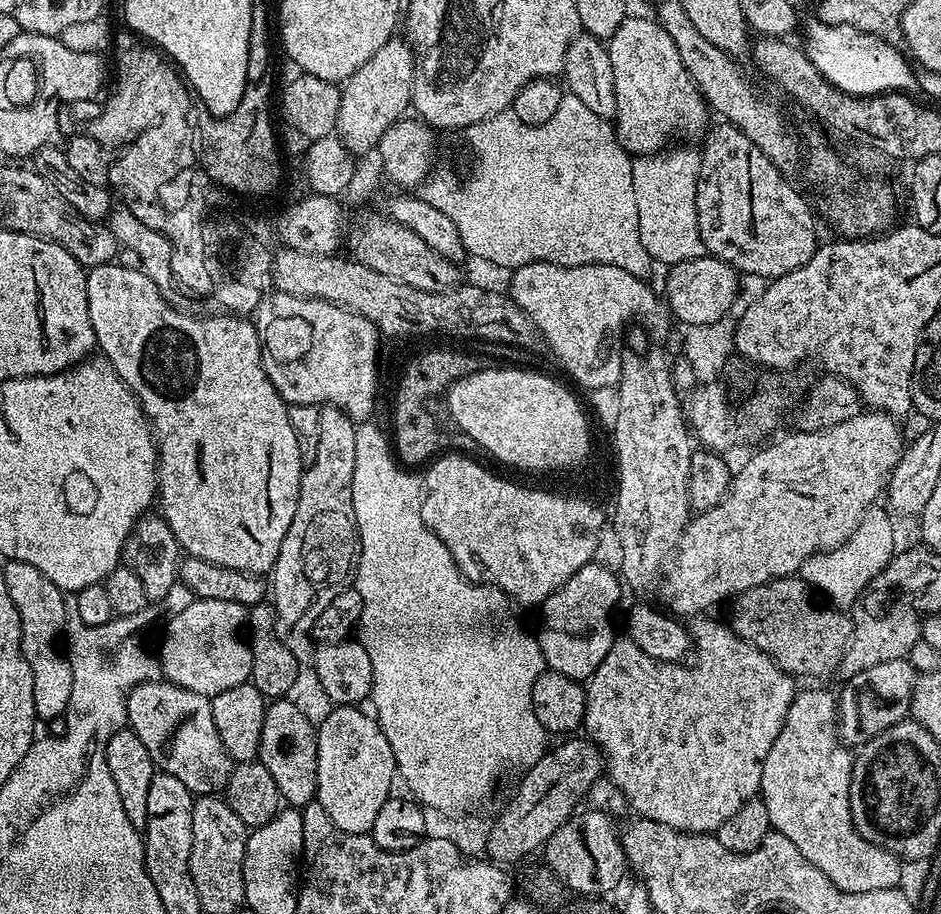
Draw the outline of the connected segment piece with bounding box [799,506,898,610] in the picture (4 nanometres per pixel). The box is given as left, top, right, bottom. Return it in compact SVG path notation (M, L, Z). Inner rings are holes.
M880 506L869 508L862 522L858 522L858 530L854 530L854 534L850 534L850 538L846 538L842 546L814 554L801 566L799 575L809 588L819 593L831 607L851 609L851 604L855 605L859 601L870 581L878 574L882 574L882 570L886 570L888 563L896 555L898 545L896 532L892 529L893 517L883 507L881 508Z

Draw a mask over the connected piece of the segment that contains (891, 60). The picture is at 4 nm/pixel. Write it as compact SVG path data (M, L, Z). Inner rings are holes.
M812 18L806 26L804 49L807 56L830 83L844 92L857 96L879 95L881 92L900 91L914 94L919 91L919 77L902 56L899 47L880 36L862 33L852 26L822 23ZM910 65L910 66L909 66Z

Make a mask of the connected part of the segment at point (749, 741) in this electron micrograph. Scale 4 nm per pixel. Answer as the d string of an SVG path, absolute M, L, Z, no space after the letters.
M700 618L695 621L696 625L691 625L690 635L694 641L694 657L696 656L696 661L687 668L687 663L677 662L674 664L668 664L665 660L655 660L650 658L650 654L642 654L642 650L638 650L638 646L634 646L634 642L627 638L616 638L612 641L612 649L610 654L606 654L606 658L602 658L602 666L598 666L598 670L594 670L592 679L587 681L586 691L588 697L586 698L586 714L584 715L584 722L582 725L583 731L585 732L587 739L591 740L592 743L598 745L600 748L600 753L604 755L604 766L606 769L607 779L612 779L612 784L621 792L622 795L628 799L628 804L633 808L635 815L637 817L653 820L659 824L665 824L670 826L674 830L679 832L703 832L705 834L715 834L715 832L722 826L722 822L726 822L733 814L738 814L738 810L742 810L742 806L746 806L746 802L757 799L758 793L760 791L760 783L762 782L762 766L766 762L766 754L770 754L770 746L774 746L774 738L778 738L778 730L782 730L782 726L786 722L786 714L790 710L792 705L792 700L795 698L798 691L797 681L793 677L789 676L787 672L784 672L780 667L778 667L771 658L765 654L762 650L758 650L758 646L754 646L748 640L744 640L740 635L736 633L735 630L731 628L727 623L724 624L720 620L704 620L708 618Z

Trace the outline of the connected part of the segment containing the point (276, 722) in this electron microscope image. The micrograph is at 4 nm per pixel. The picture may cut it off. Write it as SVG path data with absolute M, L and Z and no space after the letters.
M276 698L265 707L260 739L259 763L270 770L274 786L278 786L281 801L288 806L303 806L316 799L318 786L318 728L292 701L292 698Z

